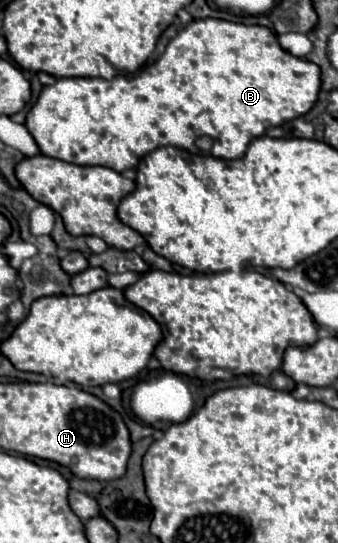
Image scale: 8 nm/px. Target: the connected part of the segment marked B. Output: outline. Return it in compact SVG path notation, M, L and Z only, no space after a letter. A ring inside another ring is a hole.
M204 18L192 20L184 28L172 26L160 42L166 42L160 58L144 68L140 76L116 76L114 80L60 78L56 84L44 86L38 102L26 114L26 128L38 142L40 152L70 164L108 166L116 172L124 172L134 170L148 152L162 146L176 146L198 154L196 140L210 136L210 154L234 160L242 158L248 144L264 136L268 128L304 116L318 100L320 68L314 62L282 50L278 36L270 32L270 28Z

